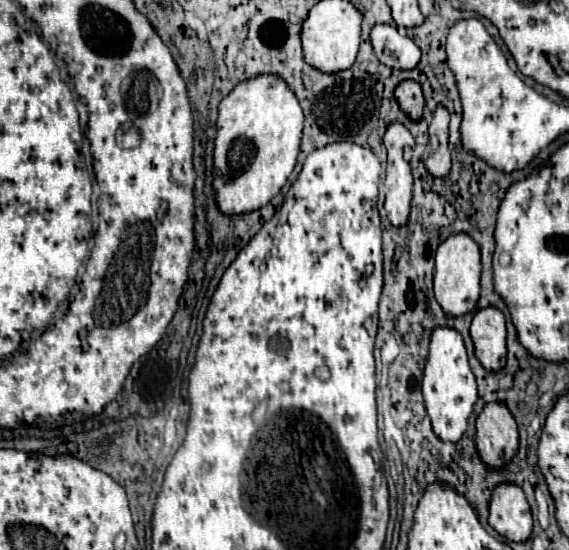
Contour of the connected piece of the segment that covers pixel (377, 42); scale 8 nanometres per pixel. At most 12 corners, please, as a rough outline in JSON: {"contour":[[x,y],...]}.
{"contour":[[375,25],[377,59],[393,69],[413,69],[419,47],[393,25]]}

